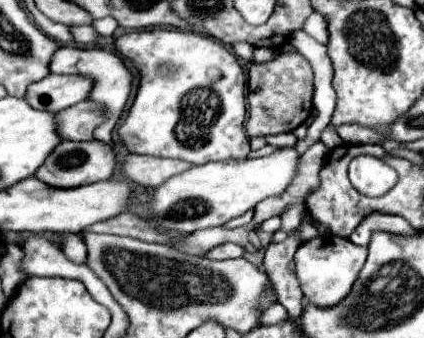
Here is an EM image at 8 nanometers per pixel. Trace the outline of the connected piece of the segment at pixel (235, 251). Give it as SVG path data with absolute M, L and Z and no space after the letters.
M225 243L225 245L215 247L215 249L209 253L209 259L239 259L239 257L243 257L243 255L245 255L243 247L233 245L233 243Z

